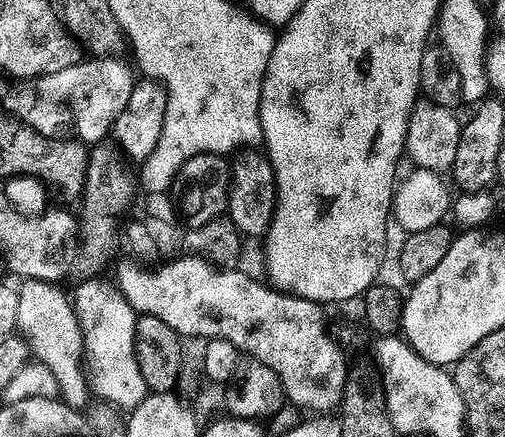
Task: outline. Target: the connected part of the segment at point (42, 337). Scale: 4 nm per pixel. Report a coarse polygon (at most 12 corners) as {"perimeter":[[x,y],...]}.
{"perimeter":[[22,280],[18,334],[59,397],[89,398],[72,302],[54,282]]}

